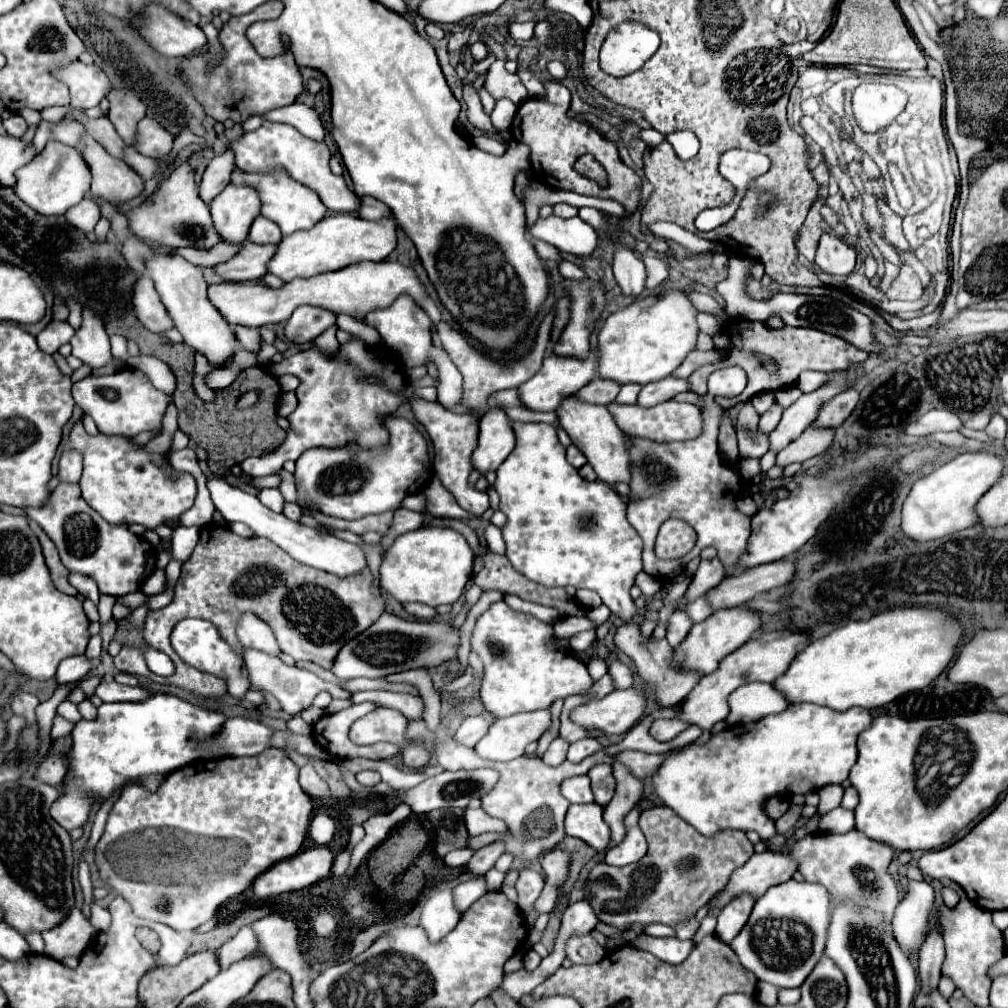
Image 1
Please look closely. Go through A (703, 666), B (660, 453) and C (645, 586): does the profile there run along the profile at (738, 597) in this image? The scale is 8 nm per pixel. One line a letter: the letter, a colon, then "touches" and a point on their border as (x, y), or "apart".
A: touches (730, 607)
B: touches (736, 573)
C: apart

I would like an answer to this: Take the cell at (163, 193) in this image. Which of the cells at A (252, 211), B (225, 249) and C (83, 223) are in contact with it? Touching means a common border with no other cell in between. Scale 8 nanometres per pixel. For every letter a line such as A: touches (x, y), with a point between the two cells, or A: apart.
A: touches (213, 223)
B: touches (196, 247)
C: apart

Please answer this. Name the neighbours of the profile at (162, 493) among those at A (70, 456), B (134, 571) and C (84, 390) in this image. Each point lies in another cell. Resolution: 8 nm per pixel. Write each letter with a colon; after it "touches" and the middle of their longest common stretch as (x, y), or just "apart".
A: touches (82, 460)
B: touches (97, 511)
C: touches (114, 435)

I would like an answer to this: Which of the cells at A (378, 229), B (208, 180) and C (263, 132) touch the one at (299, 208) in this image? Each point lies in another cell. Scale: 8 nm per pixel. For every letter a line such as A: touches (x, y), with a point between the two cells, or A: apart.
A: touches (309, 228)
B: touches (231, 174)
C: touches (292, 178)

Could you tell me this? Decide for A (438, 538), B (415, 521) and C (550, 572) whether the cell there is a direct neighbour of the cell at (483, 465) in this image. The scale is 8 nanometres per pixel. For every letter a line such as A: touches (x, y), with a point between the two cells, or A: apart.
A: apart
B: apart
C: touches (513, 448)

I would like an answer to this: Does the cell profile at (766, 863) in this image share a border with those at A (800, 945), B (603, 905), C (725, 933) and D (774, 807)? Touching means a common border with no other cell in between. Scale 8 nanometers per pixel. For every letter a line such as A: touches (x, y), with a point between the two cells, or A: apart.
A: touches (773, 885)
B: touches (733, 872)
C: touches (738, 895)
D: apart

